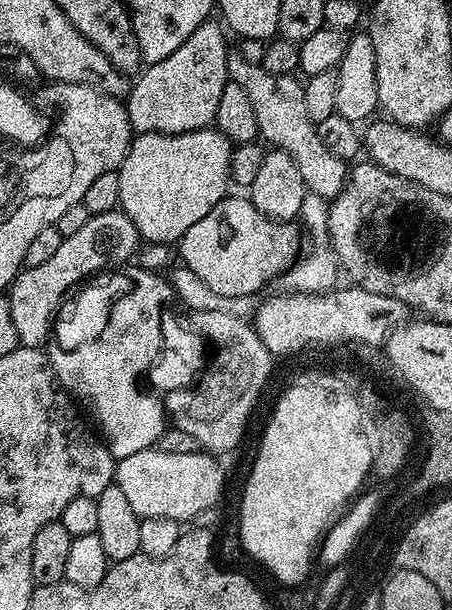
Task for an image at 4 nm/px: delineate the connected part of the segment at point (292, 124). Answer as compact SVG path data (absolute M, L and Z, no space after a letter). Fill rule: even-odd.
M238 50L227 53L227 74L230 83L241 86L241 90L249 94L260 137L272 149L289 154L289 158L293 158L293 163L301 174L301 182L305 182L312 197L324 196L324 201L327 202L334 200L347 184L349 164L348 161L337 158L337 154L329 154L329 150L325 150L317 125L307 116L303 84L295 81L294 75L271 74L262 64L245 62Z

